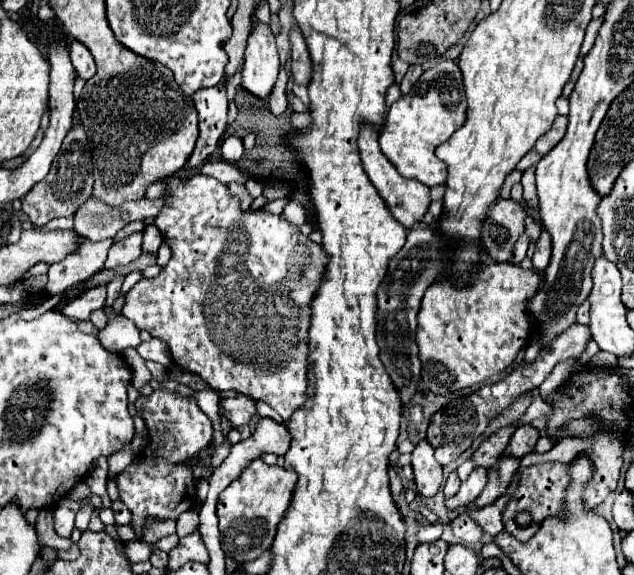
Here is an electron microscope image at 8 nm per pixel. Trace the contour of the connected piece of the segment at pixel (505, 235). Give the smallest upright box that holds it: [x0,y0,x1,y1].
[482,199,526,263]

